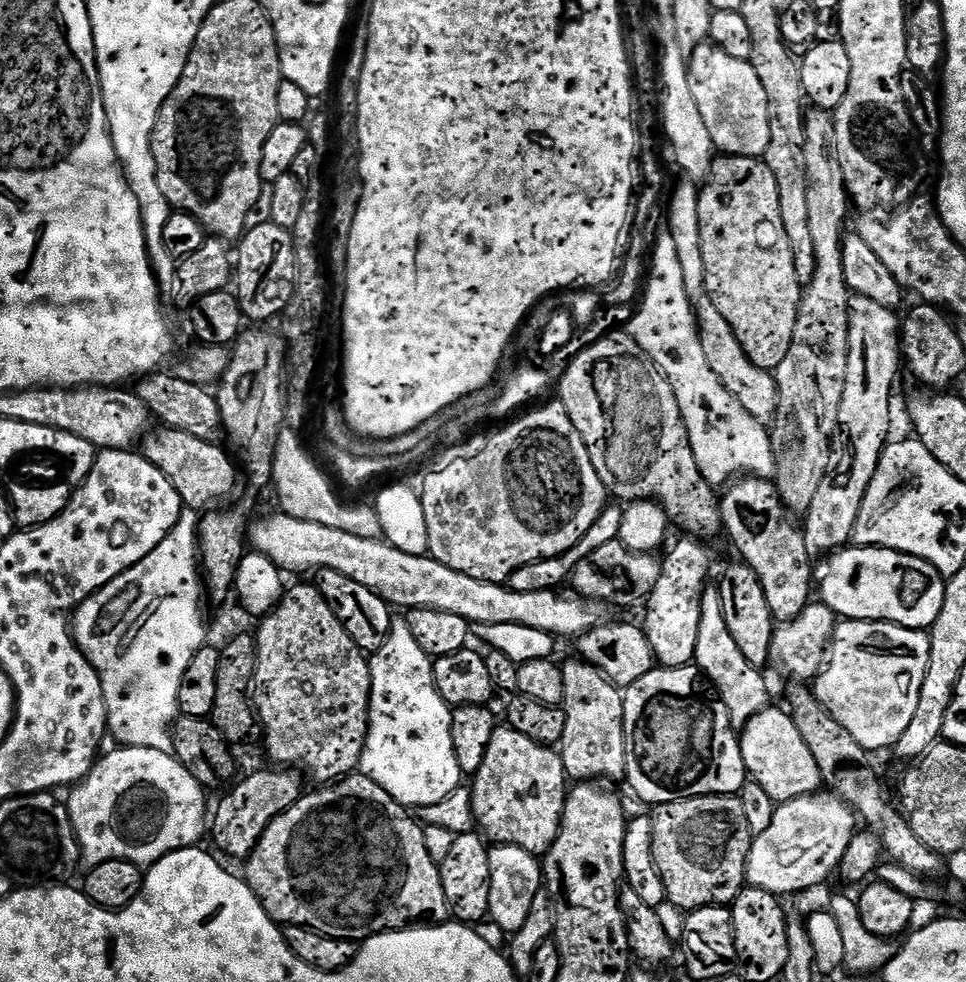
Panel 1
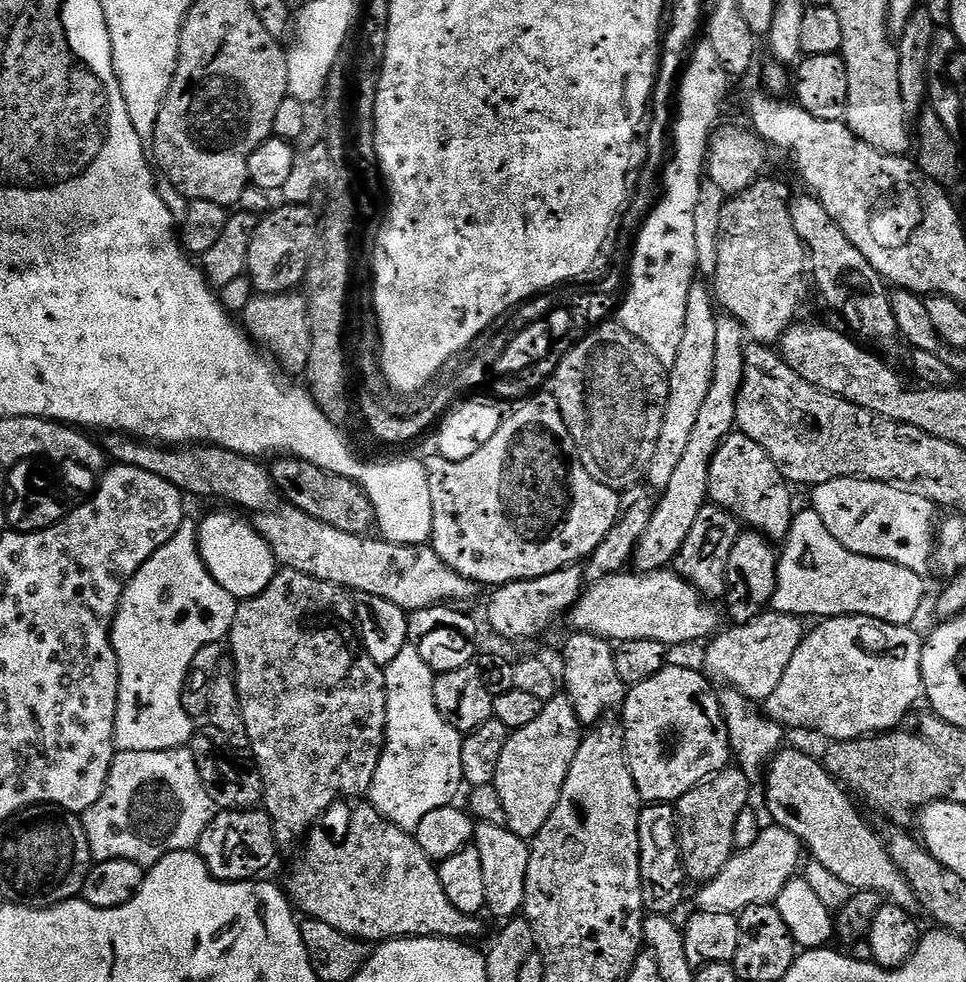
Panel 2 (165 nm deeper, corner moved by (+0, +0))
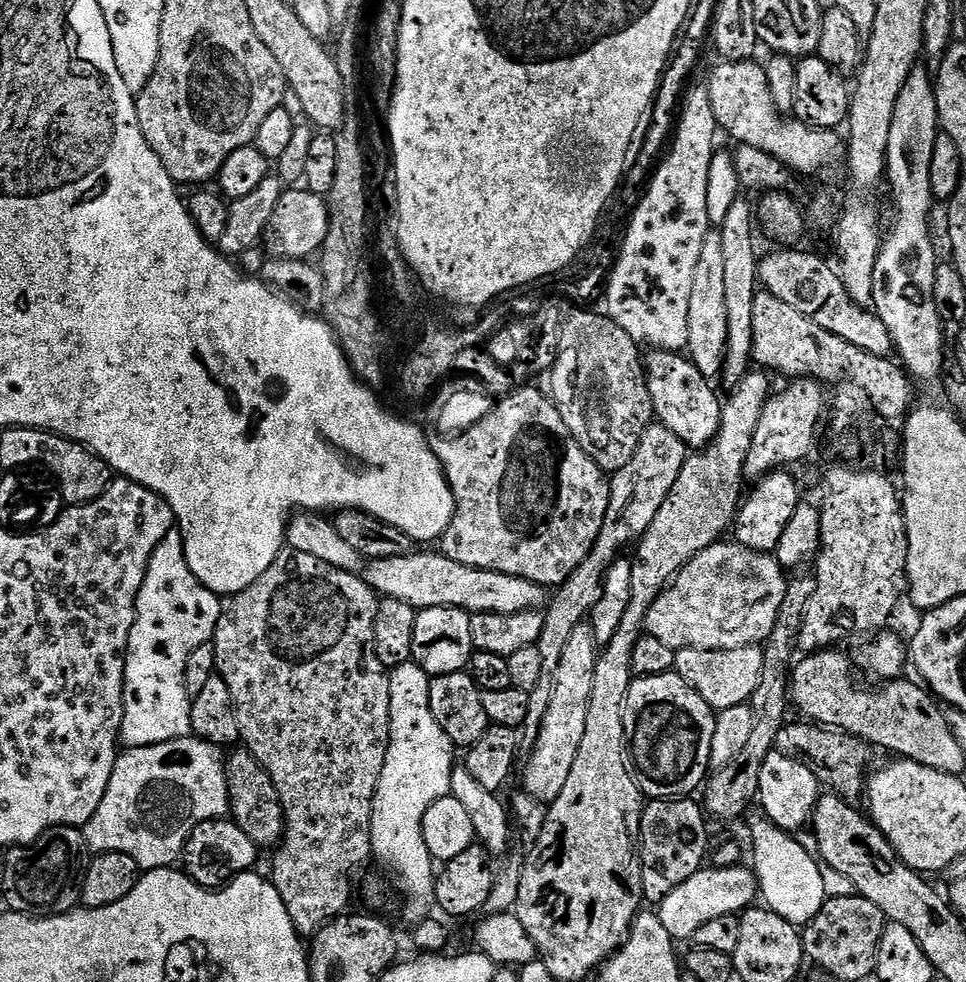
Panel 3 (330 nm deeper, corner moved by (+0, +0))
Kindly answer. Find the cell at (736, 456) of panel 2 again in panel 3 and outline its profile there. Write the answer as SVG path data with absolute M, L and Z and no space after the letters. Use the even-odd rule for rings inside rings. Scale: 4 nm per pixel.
M651 351L645 357L645 380L650 394L655 419L668 430L673 431L690 450L705 448L716 436L721 426L723 403L717 398L714 387L700 370L685 355L668 351Z

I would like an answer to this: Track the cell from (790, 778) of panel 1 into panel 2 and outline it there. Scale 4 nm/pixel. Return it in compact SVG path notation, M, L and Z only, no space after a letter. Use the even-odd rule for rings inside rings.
M791 746L785 747L772 757L766 769L766 785L768 784L768 812L772 815L771 823L785 828L800 840L807 855L826 866L832 874L846 882L846 886L858 892L879 892L891 903L909 910L917 907L916 896L912 887L906 882L902 870L894 866L894 858L890 858L888 845L866 821L860 817L858 809L852 805L853 797L842 787L836 777L828 773L819 759L807 756Z

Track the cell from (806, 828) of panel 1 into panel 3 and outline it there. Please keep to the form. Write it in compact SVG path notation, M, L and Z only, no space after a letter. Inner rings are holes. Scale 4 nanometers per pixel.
M743 865L730 868L708 866L694 873L681 886L675 887L658 905L657 916L673 940L686 942L697 932L698 927L711 919L737 915L751 907L759 892L759 881L753 869Z

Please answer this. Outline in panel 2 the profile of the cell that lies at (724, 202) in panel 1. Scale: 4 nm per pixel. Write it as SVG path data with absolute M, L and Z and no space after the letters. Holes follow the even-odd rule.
M760 178L746 190L725 199L718 238L718 266L714 277L714 296L725 313L742 322L745 333L755 343L775 345L797 319L800 291L806 280L806 246L790 218L789 201L776 189L772 180Z

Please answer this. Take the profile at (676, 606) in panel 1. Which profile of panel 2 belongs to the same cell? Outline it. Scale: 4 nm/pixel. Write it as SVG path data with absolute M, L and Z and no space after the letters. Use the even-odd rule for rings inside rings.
M711 502L705 504L698 514L698 522L694 522L690 535L686 537L686 542L682 542L682 550L678 550L674 570L684 580L689 580L709 601L716 602L719 596L721 599L725 595L728 587L730 550L734 550L734 542L741 531L742 525L733 512Z

